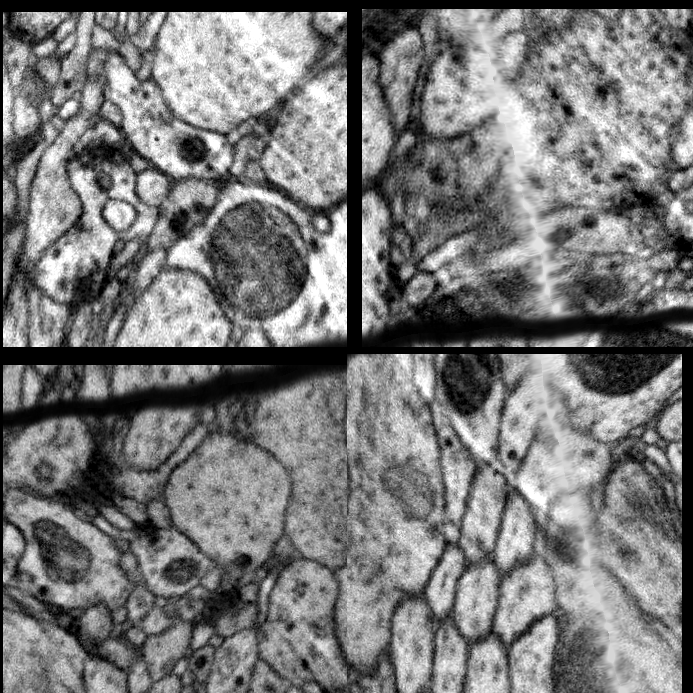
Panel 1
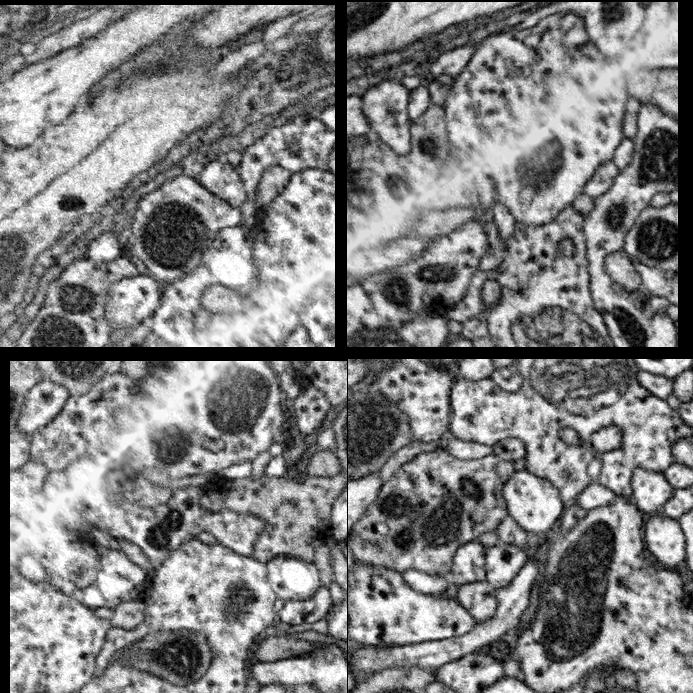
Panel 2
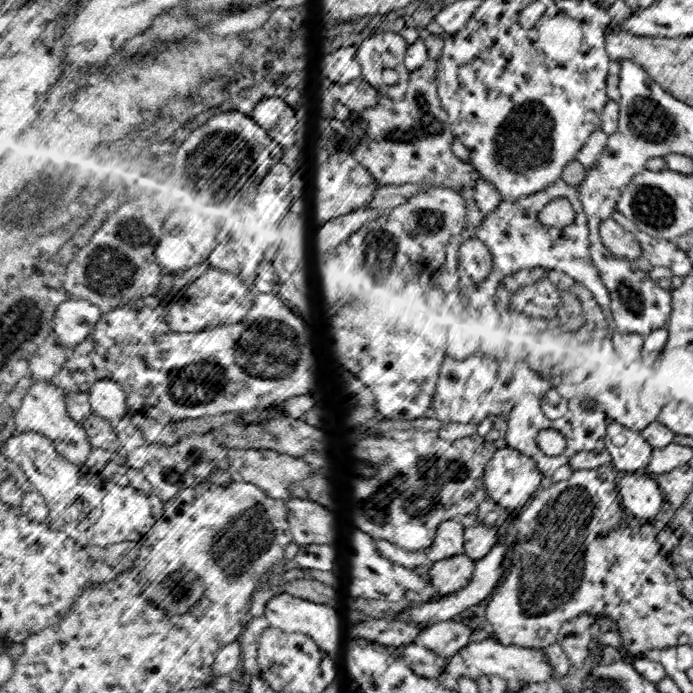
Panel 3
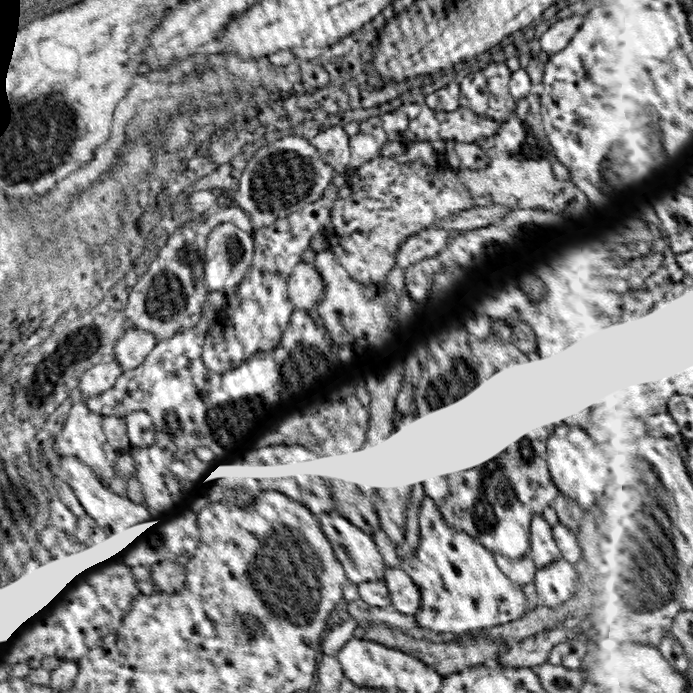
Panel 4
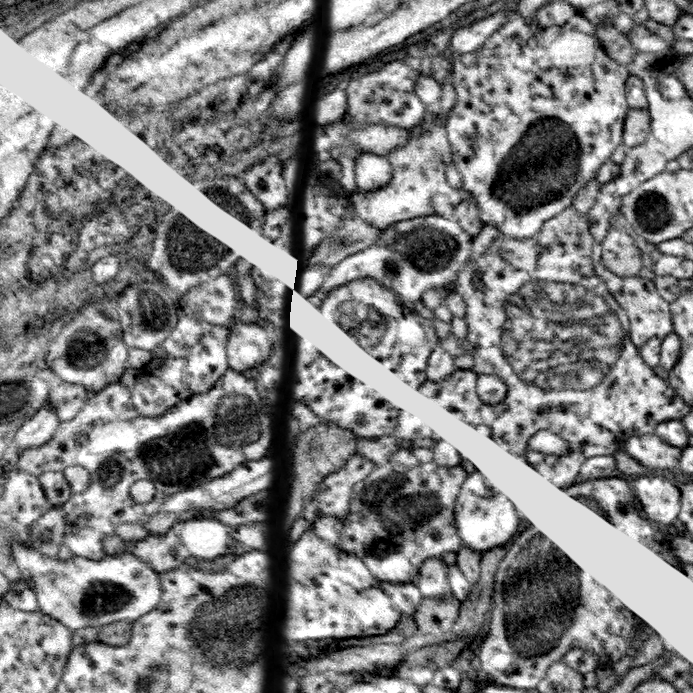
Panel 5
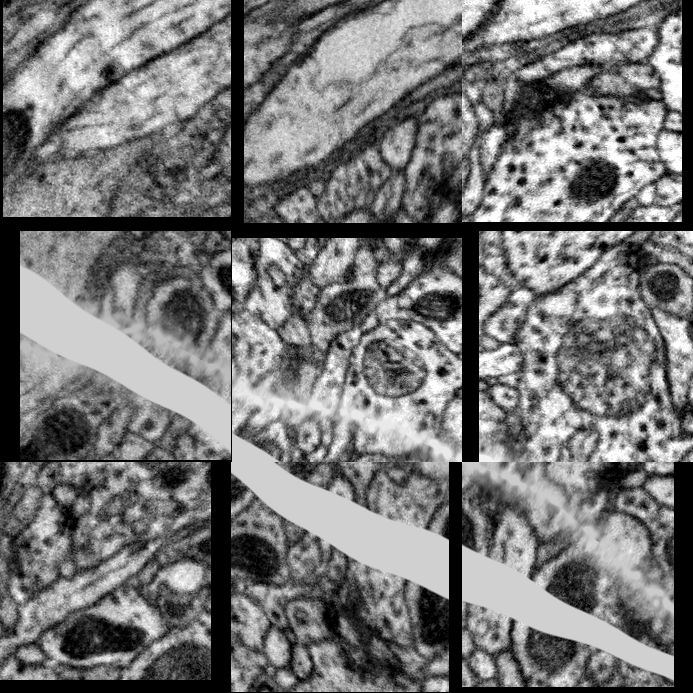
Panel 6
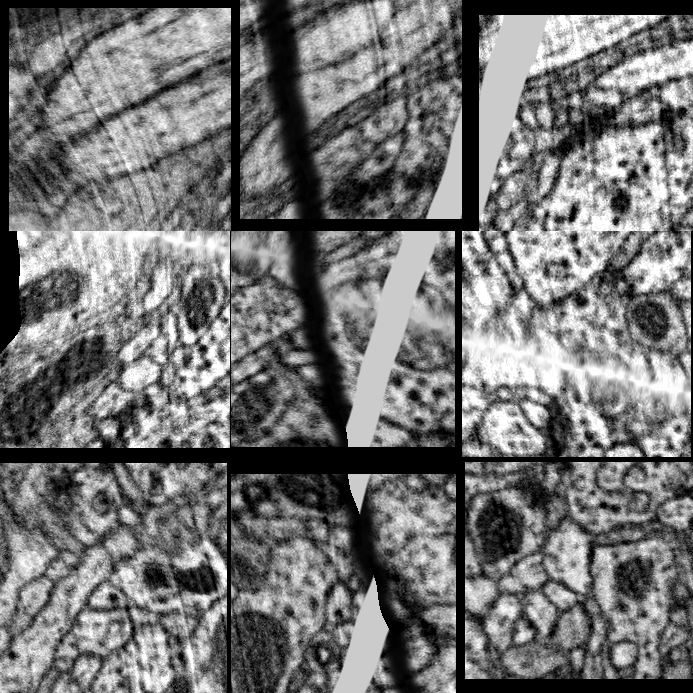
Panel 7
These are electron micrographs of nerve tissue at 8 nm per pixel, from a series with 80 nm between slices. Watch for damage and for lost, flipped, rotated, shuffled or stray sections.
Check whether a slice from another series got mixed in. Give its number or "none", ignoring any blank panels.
1

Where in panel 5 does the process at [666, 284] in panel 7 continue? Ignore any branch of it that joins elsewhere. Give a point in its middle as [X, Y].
[660, 210]

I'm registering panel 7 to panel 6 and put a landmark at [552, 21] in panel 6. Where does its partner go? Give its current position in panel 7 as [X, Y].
[602, 37]

